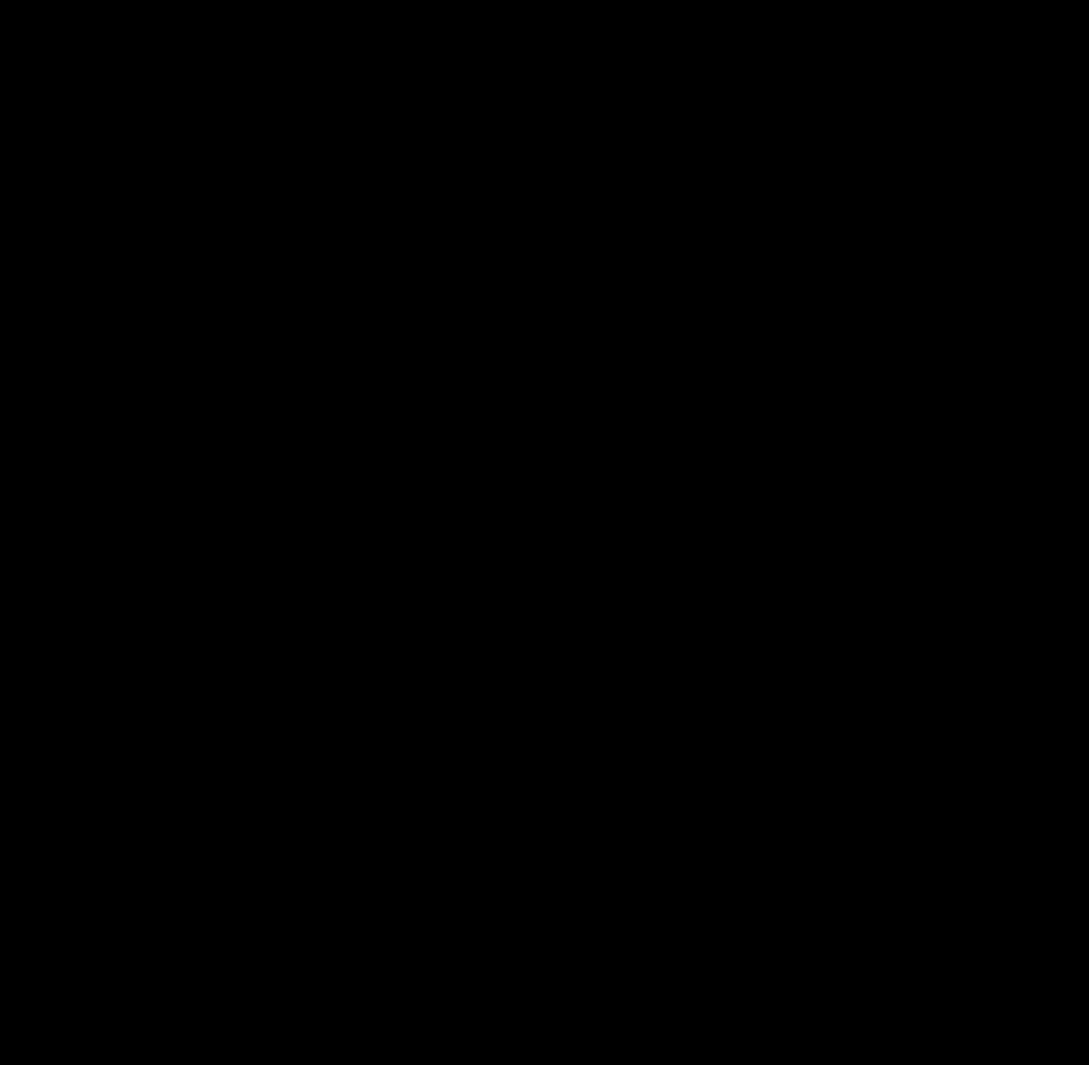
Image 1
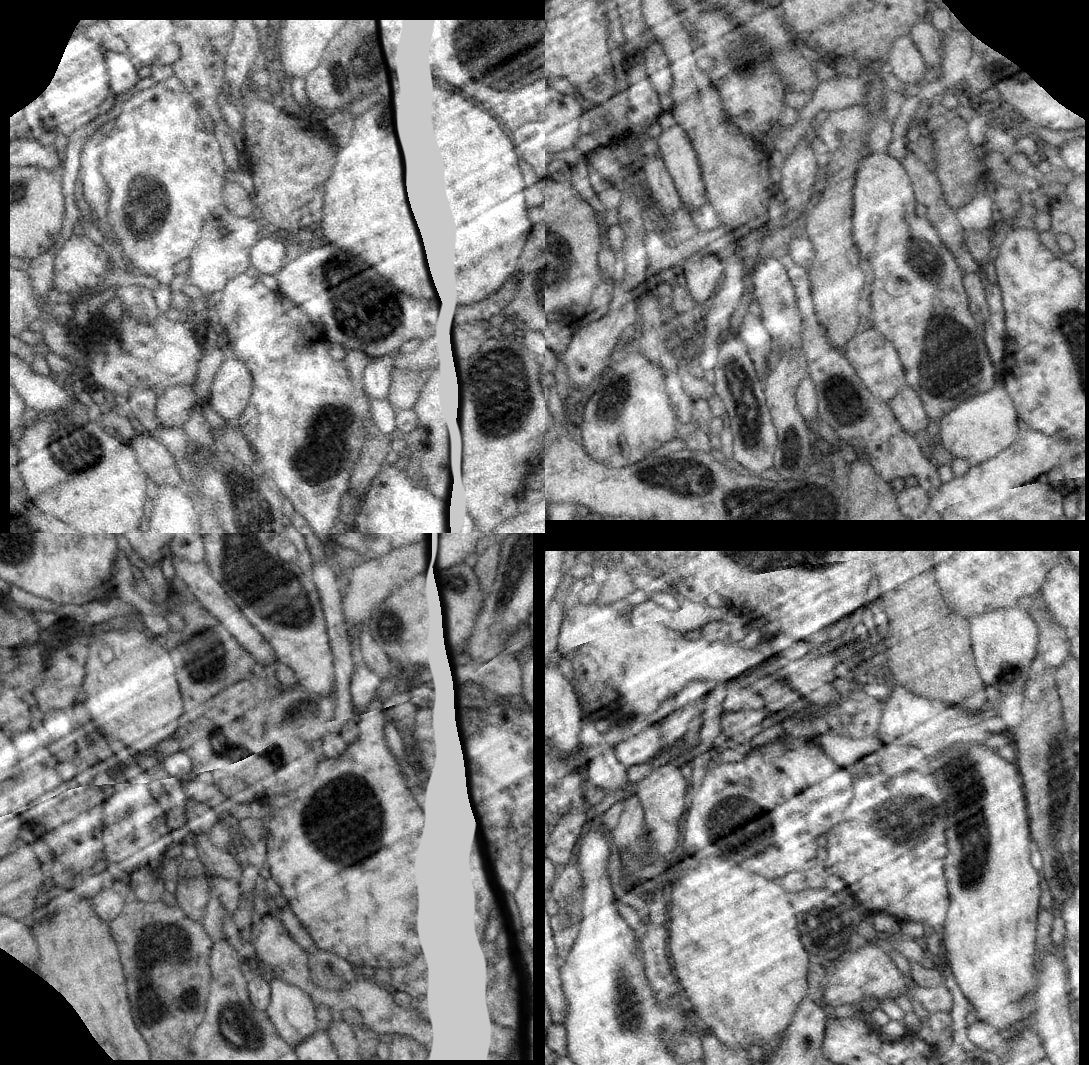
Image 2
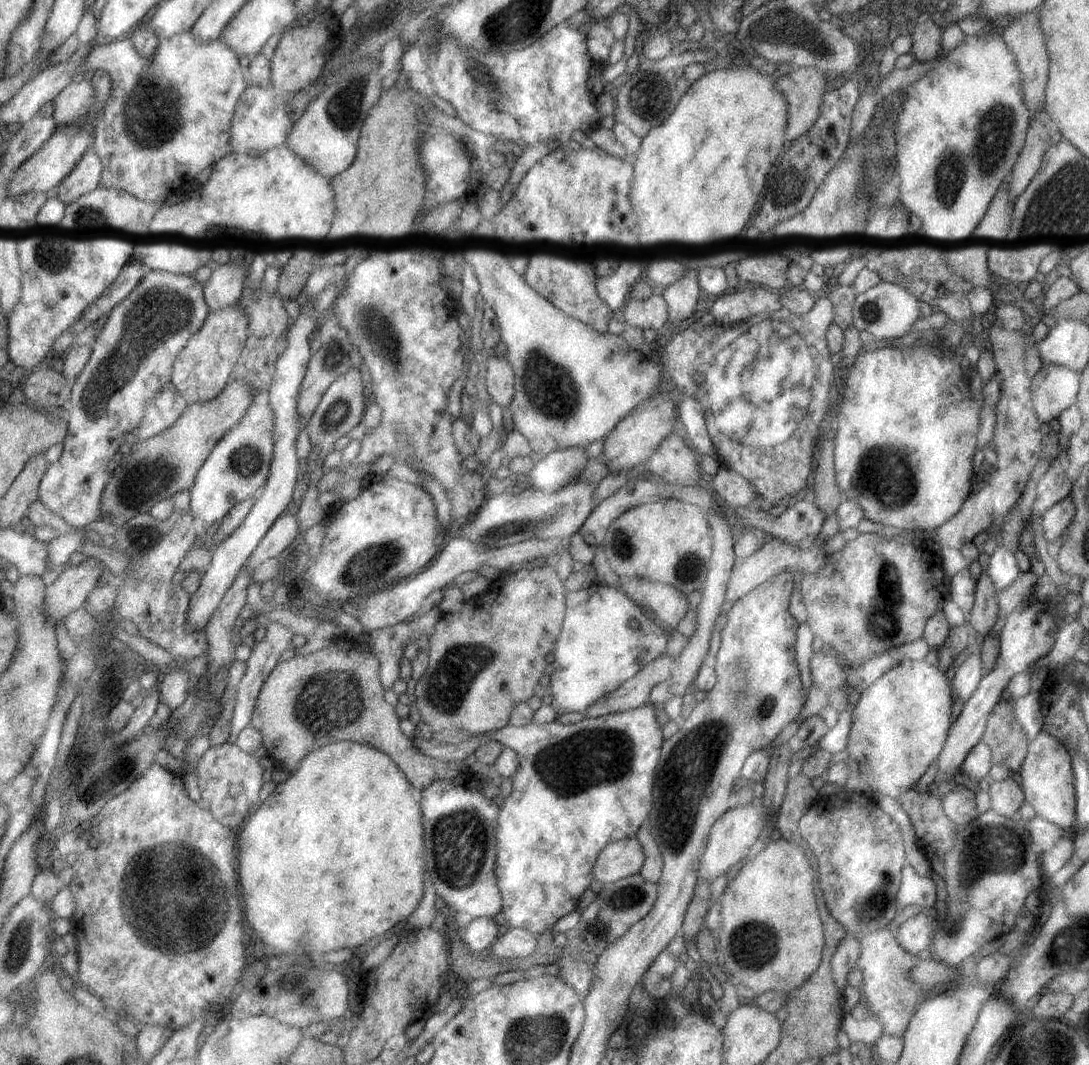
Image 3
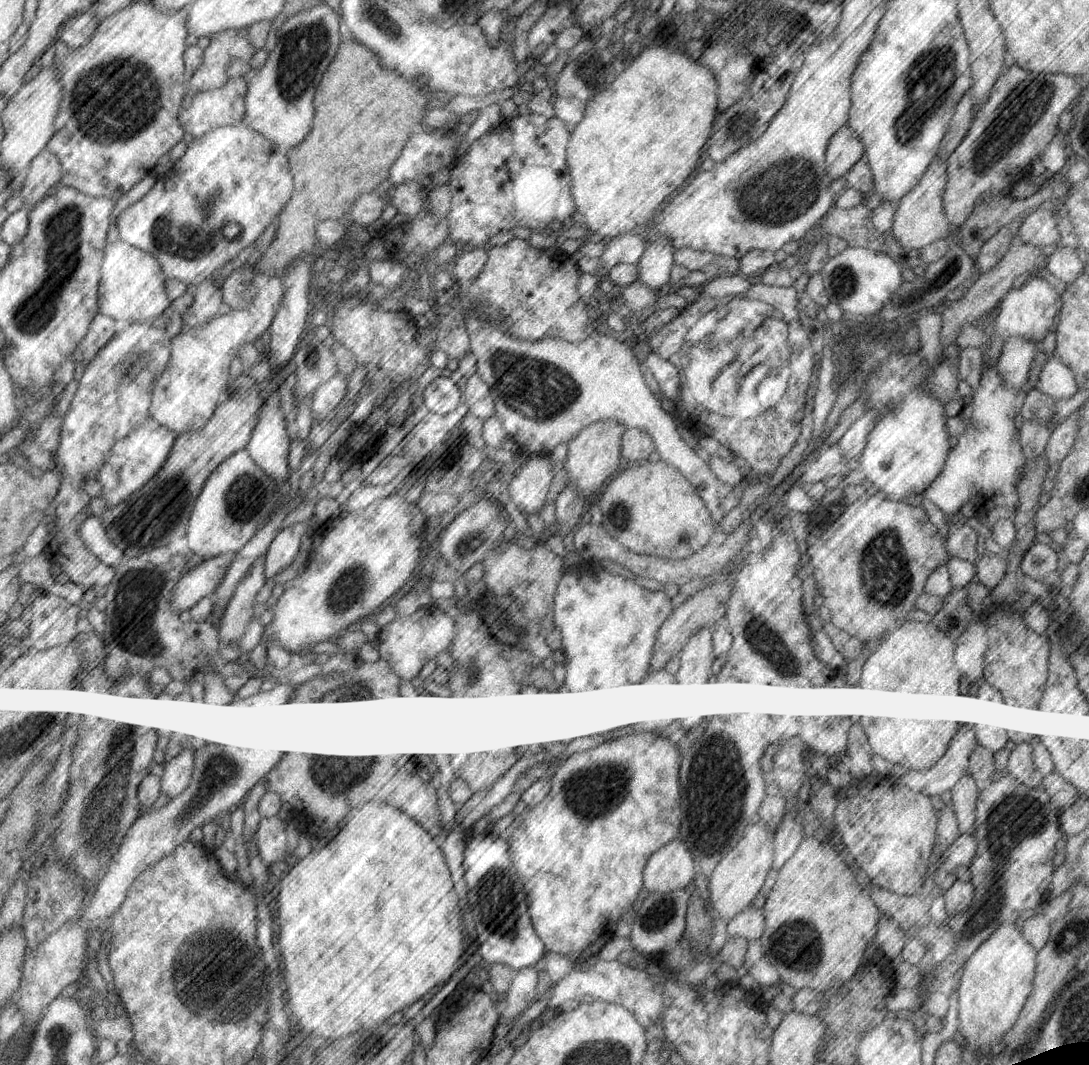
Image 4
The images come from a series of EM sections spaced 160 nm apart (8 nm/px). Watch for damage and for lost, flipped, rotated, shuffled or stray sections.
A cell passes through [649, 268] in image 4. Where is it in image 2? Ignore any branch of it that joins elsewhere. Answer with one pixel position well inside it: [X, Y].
[605, 770]

